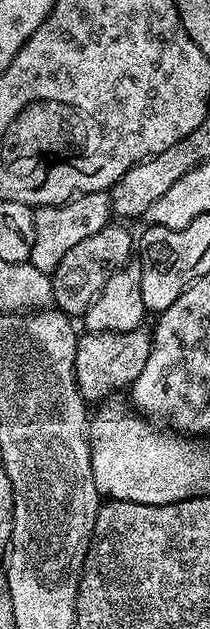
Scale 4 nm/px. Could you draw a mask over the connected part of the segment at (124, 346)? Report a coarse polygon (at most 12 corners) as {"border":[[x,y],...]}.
{"border":[[151,332],[79,334],[74,372],[90,405],[129,388]]}

